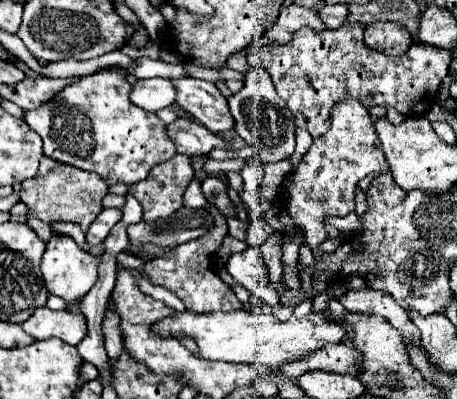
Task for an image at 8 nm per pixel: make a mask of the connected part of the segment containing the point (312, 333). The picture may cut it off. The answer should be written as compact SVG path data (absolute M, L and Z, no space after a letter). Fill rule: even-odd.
M186 310L186 312L176 312L164 320L154 322L150 330L162 338L190 336L198 344L200 356L208 360L248 362L248 364L252 362L252 364L266 364L266 366L280 366L286 360L294 360L308 352L320 350L328 342L338 344L344 338L344 330L338 324L314 312L302 318L292 316L290 320L280 322L272 314L262 314L262 312L234 310L234 312L198 314L198 312Z

